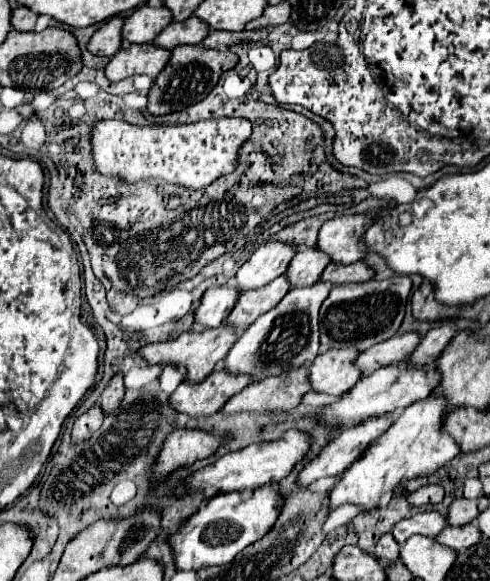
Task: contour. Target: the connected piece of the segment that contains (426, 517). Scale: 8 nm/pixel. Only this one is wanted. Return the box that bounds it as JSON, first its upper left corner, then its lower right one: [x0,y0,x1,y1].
[391,511,447,545]

